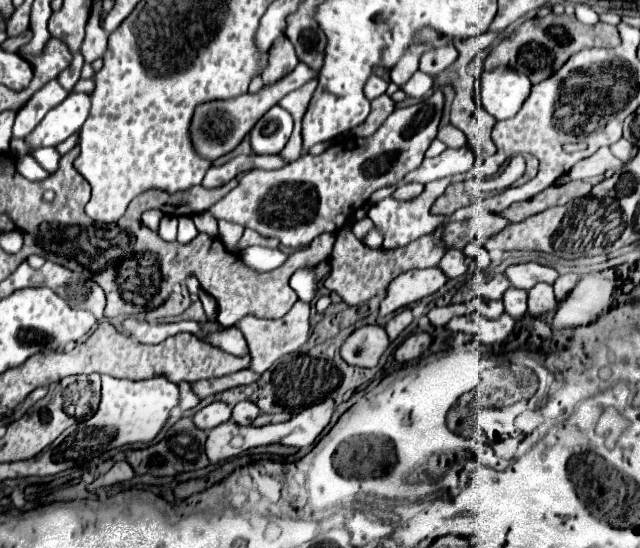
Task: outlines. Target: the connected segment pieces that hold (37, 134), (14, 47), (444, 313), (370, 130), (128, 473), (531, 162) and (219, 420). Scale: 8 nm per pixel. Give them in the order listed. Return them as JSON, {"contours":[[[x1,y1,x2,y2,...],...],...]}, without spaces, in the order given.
{"contours":[[[70,92,62,104,52,108,44,120,36,126,36,130,26,138,28,146,58,146,72,134,80,132,84,120,90,112,90,94]],[[29,29,24,34,17,37,8,37,4,43,1,45,3,50,10,53,17,53,19,48,28,43,33,37,32,31]],[[450,304,450,306,444,306,444,308,432,308,428,312,428,320,432,322,432,326,446,326,452,318,466,316,466,314,470,314,466,304]],[[384,94,384,96,378,96,376,100,372,100,372,112,370,116,364,120,364,124,356,126,352,130,354,136,360,136,360,138,368,138,376,132,376,128,380,128,380,124,384,124,384,120,396,110,396,102]],[[118,462,108,474,100,476,92,486,90,490,98,490,98,488,104,488,104,486,114,486,114,484,120,484,120,482,126,482,126,480,132,480,134,478,134,470,128,462]],[[524,154,524,158,526,158,526,174,522,176,520,184,532,180,532,176,536,176,536,172,538,172,538,160,532,154]],[[214,402,202,410,198,410,194,414,194,424,200,428,200,430,212,430,224,422,228,422,232,418,232,408,228,404,222,404,222,402]]]}

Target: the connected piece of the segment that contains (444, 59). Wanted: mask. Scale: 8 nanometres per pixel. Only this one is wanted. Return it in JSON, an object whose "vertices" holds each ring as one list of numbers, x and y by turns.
{"vertices":[[452,44,428,50,428,52,424,52,424,72,438,76,446,68,450,68,456,62,456,58,458,58,458,50]]}

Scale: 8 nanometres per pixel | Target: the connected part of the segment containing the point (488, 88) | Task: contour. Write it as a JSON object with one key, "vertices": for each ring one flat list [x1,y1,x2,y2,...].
{"vertices":[[496,68,492,72,482,72,476,84,476,98,496,120,508,120,520,112,530,90,532,82,522,72]]}

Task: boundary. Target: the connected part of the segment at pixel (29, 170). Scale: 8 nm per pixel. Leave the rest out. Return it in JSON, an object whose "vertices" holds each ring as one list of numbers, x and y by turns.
{"vertices":[[32,156,18,158,16,170,18,170,24,178,28,178,28,180,44,180,44,178,48,176,48,172,46,172,36,160,32,160]]}

